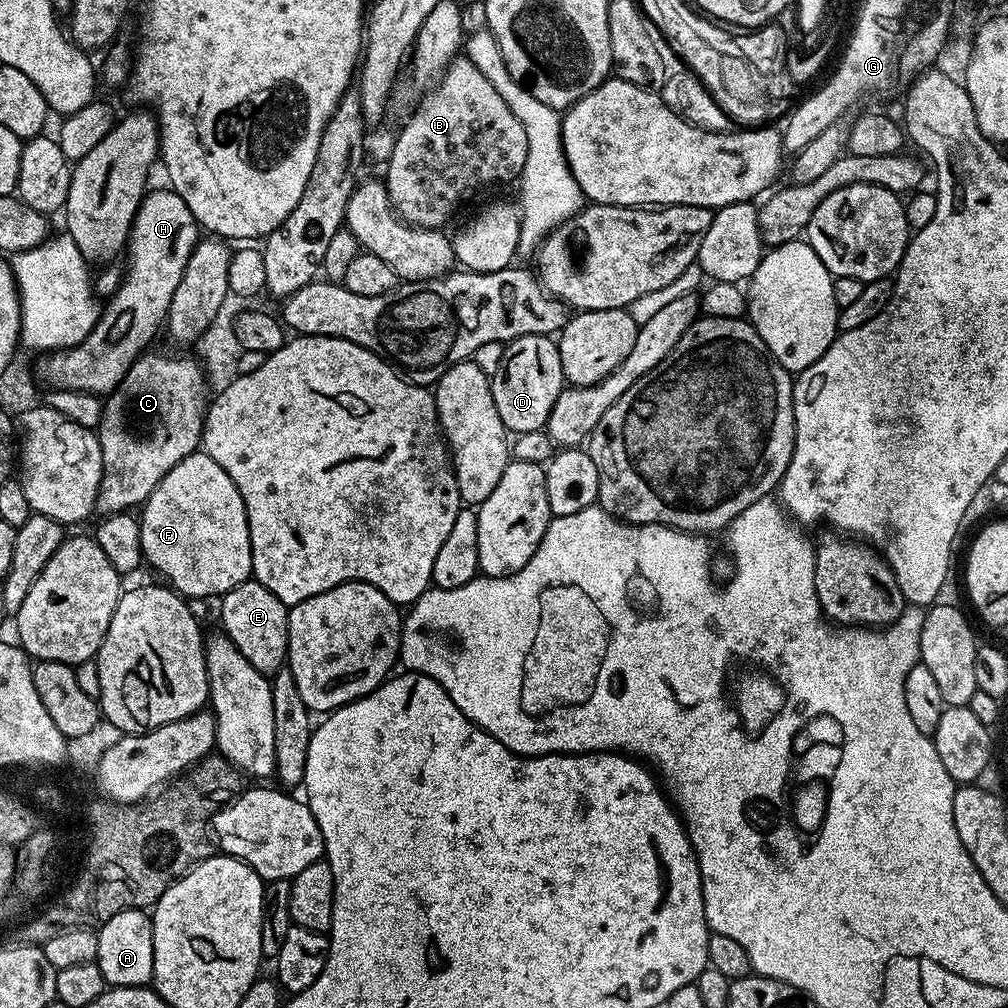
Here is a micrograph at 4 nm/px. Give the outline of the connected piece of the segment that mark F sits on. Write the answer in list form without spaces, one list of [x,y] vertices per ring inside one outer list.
[[[204,451],[191,452],[164,475],[139,509],[138,519],[146,564],[161,572],[181,597],[222,598],[252,576],[250,530],[242,494],[230,474]]]

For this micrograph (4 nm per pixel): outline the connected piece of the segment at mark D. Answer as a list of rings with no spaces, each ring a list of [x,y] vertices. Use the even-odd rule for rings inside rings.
[[[523,336],[507,341],[500,364],[490,379],[494,404],[504,428],[517,435],[541,431],[566,382],[557,341],[552,336]]]

